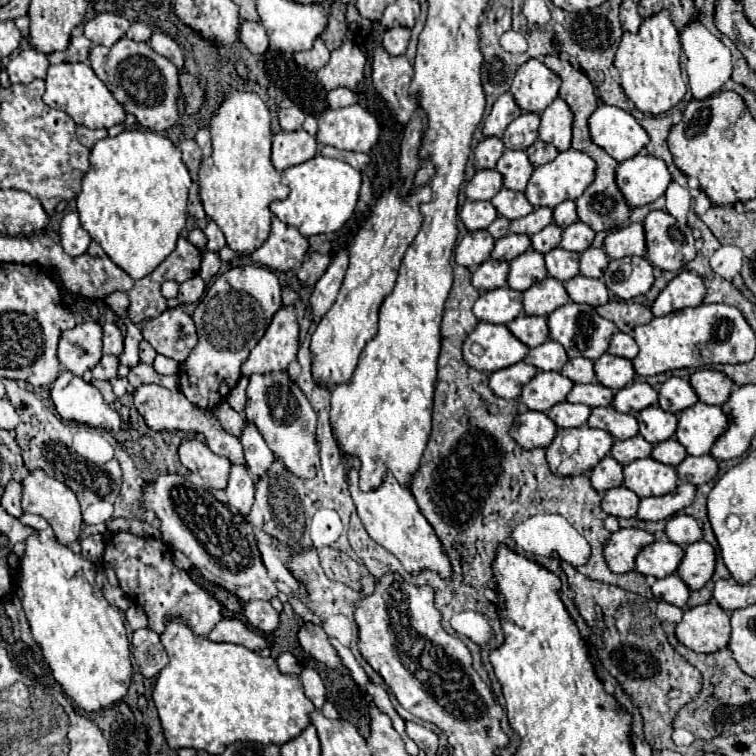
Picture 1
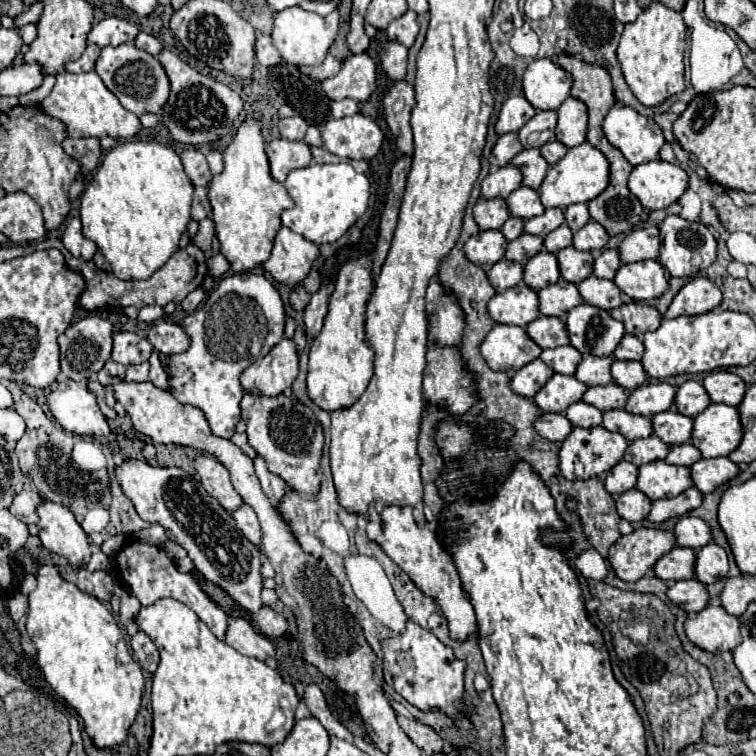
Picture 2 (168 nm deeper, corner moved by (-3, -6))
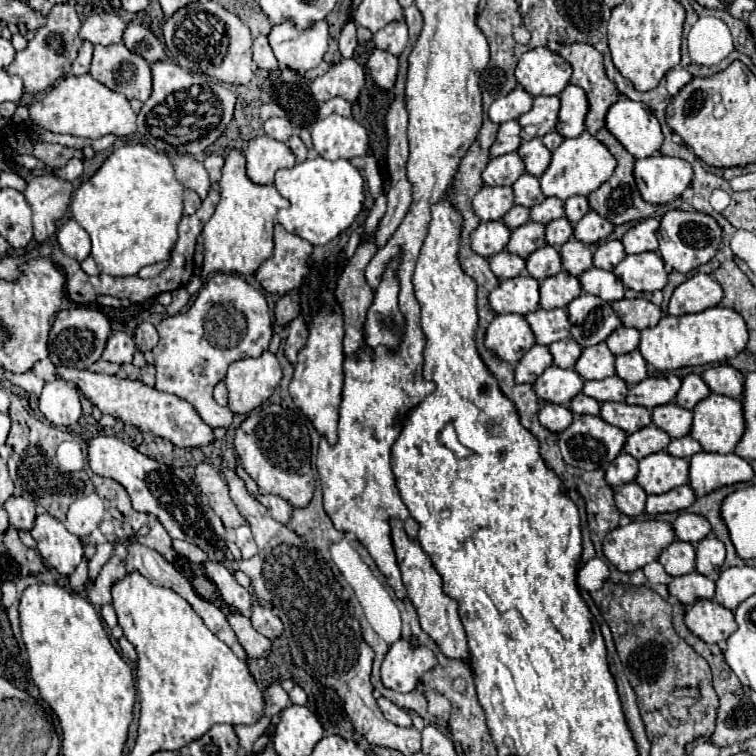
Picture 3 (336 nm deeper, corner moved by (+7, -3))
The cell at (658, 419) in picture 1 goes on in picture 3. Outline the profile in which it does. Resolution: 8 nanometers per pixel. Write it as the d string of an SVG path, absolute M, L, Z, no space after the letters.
M666 403L652 409L652 425L666 431L672 439L684 437L692 427L692 411L678 407L676 403Z

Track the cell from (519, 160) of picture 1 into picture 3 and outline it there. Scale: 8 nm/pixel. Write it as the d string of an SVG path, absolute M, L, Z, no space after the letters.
M538 137L524 141L516 153L524 161L526 173L530 173L534 177L540 177L546 171L546 167L550 165L550 151L542 145L542 139L538 139Z

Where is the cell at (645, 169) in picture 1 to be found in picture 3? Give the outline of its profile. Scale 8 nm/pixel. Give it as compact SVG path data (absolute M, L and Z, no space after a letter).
M652 155L638 159L634 165L634 181L644 201L652 205L670 203L690 185L692 167L684 159Z

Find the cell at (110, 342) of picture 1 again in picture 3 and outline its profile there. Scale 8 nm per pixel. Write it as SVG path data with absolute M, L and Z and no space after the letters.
M116 331L116 333L110 335L110 339L106 343L106 349L102 353L102 359L122 365L122 363L132 363L132 355L134 355L132 337L122 333L122 331Z

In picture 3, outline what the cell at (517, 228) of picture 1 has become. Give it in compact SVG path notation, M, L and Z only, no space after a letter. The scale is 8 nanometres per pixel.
M548 197L540 205L530 209L530 219L536 223L542 223L542 225L546 225L554 219L560 219L560 217L564 217L564 201L556 199L556 197Z

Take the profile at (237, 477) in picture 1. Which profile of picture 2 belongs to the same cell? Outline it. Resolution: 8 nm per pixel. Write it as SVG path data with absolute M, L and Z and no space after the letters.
M242 504L242 508L238 508L232 516L234 516L238 528L242 530L242 534L244 534L254 546L260 546L260 524L258 524L256 512L254 512L250 506Z

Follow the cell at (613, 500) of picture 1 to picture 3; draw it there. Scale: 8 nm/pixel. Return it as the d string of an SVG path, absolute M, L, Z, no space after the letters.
M632 481L632 483L626 483L626 485L614 489L614 501L616 501L616 507L620 509L620 513L624 513L628 517L636 517L644 511L646 493L636 481Z

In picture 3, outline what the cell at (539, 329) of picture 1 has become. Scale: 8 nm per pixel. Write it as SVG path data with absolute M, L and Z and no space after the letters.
M538 309L526 315L526 321L536 337L538 345L550 345L570 337L570 321L566 309Z

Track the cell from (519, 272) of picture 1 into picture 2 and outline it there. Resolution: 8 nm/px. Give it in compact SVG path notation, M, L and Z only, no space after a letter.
M542 250L534 258L530 258L524 266L524 282L532 286L536 292L550 284L556 284L558 280L560 280L560 268L552 252Z

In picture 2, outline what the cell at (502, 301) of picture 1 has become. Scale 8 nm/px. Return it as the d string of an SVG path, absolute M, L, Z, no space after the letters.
M524 282L514 288L508 288L496 294L488 302L490 316L500 324L526 326L540 316L538 312L538 294Z

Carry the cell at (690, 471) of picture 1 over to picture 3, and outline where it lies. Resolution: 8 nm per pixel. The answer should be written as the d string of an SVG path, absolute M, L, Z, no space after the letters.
M696 453L690 457L690 487L696 497L702 497L722 485L750 481L754 477L748 461L734 453Z

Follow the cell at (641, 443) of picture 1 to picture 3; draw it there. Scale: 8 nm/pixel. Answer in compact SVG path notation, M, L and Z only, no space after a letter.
M644 427L632 435L628 435L628 441L624 445L624 451L628 455L632 455L634 459L642 459L646 455L652 455L652 453L658 453L658 451L664 451L670 443L670 437L658 429L658 427Z

